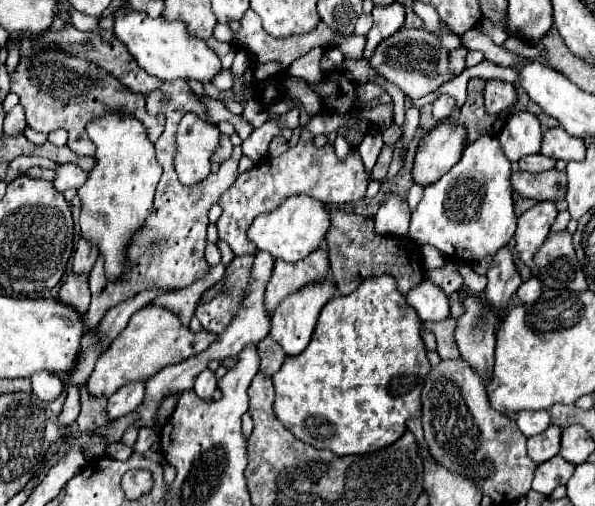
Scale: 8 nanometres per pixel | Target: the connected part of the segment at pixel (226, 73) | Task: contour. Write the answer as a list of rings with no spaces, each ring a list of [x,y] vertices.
[[[230,69],[222,70],[219,75],[216,75],[211,83],[219,90],[226,91],[232,88],[234,80]]]

